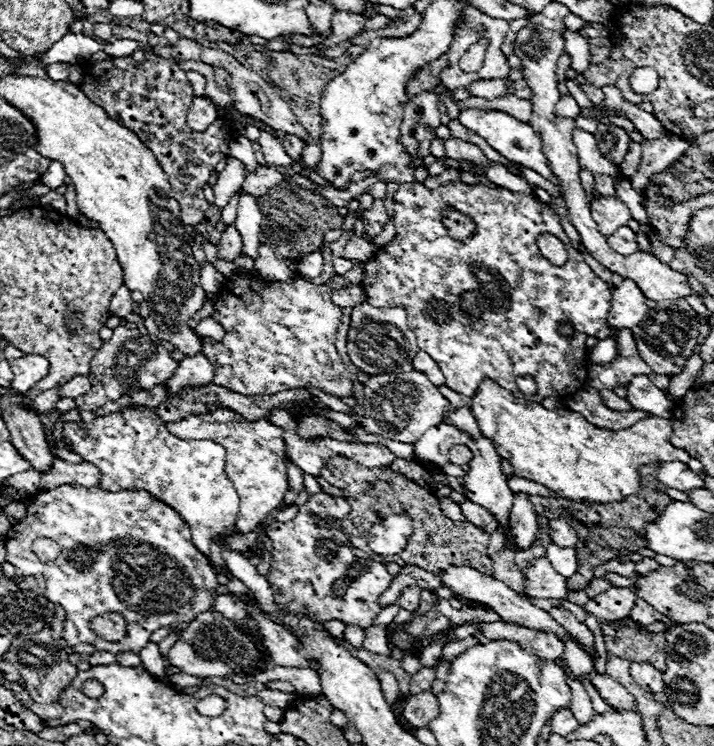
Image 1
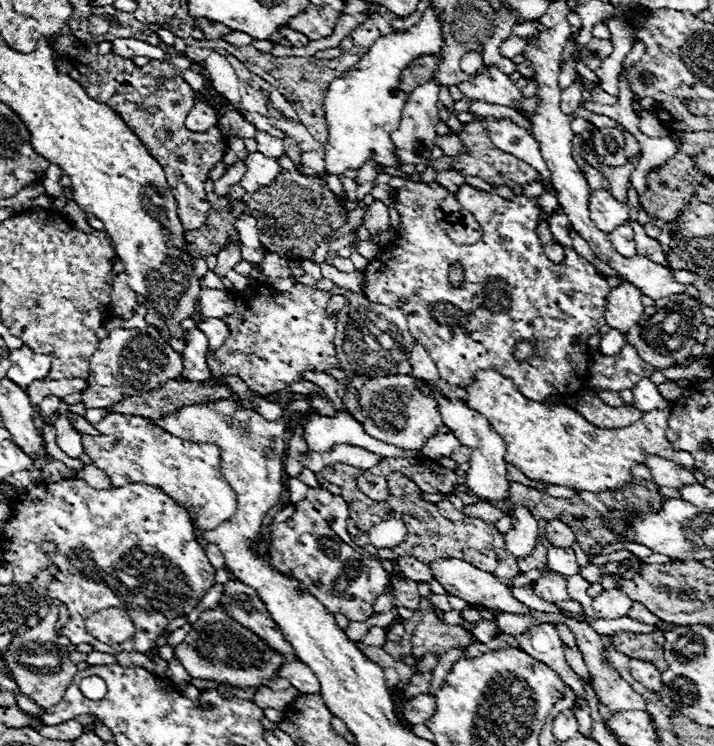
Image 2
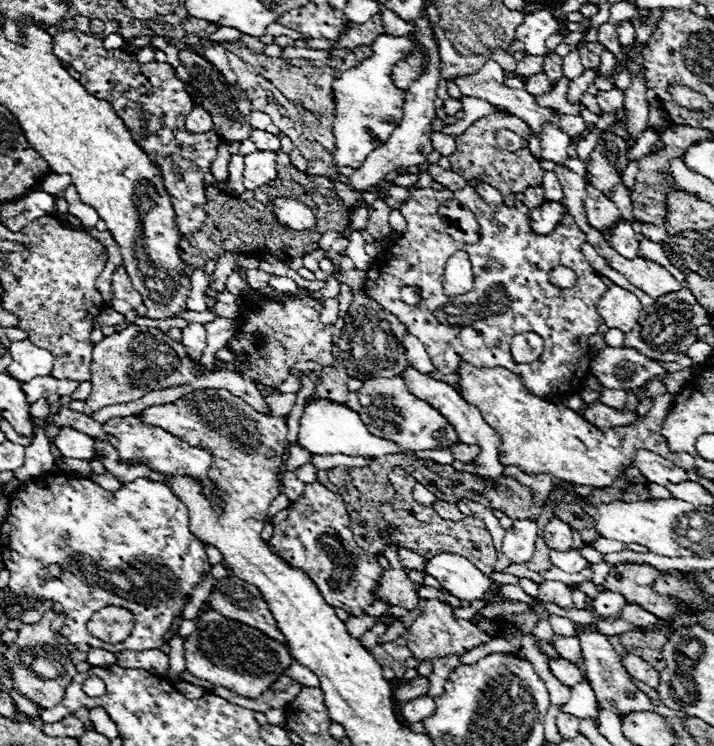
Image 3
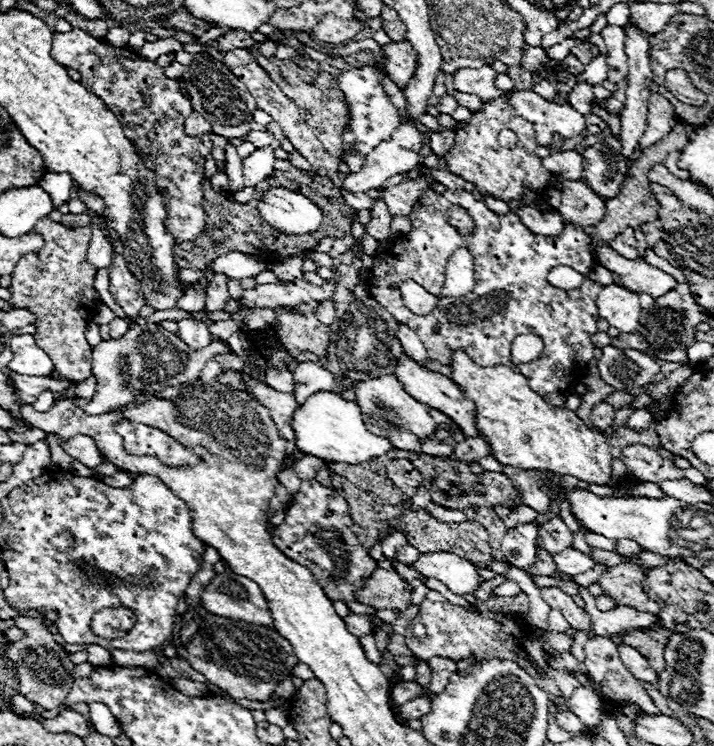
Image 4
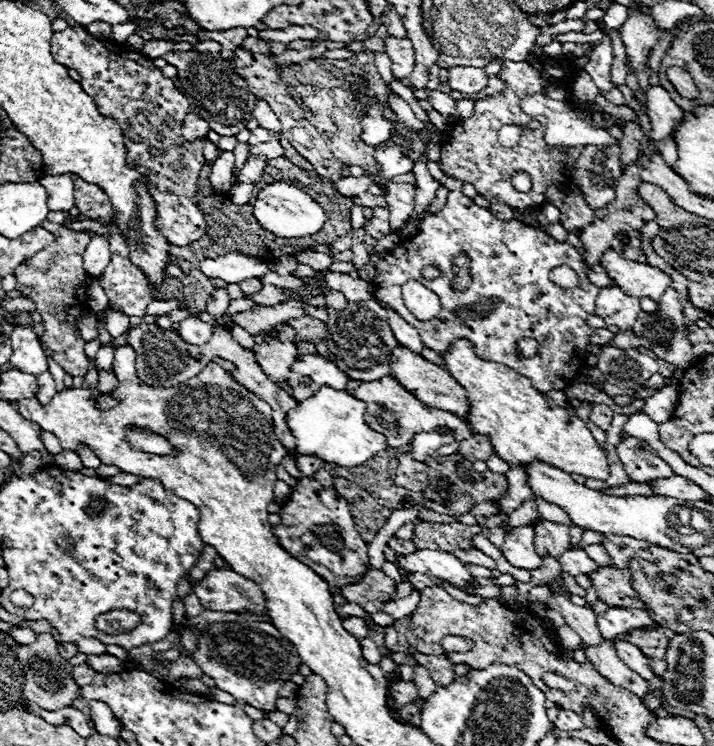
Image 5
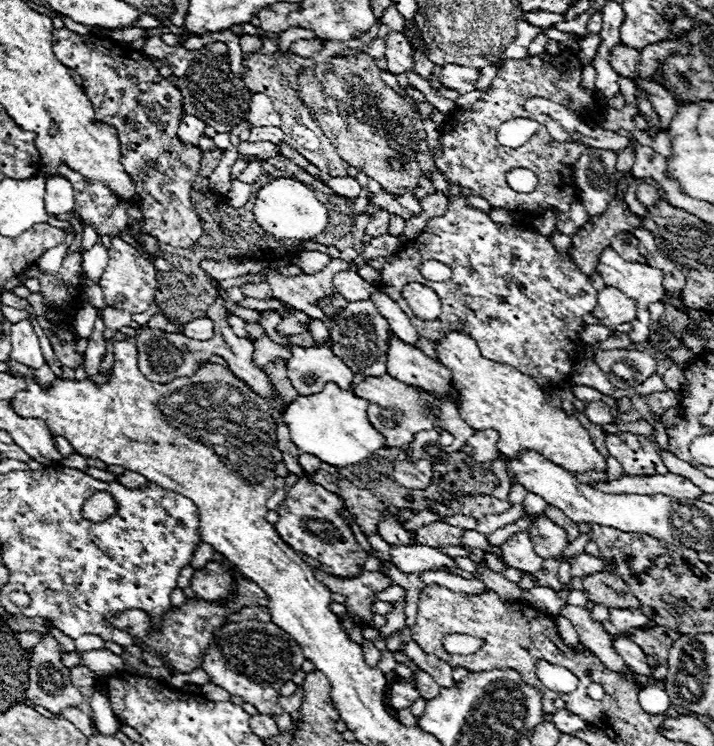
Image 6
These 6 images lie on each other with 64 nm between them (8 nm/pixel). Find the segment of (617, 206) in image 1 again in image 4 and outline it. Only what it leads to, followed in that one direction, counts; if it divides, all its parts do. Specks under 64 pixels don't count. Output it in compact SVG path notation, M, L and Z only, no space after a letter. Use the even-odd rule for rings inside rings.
M580 180L564 182L562 206L558 212L564 222L574 222L580 226L596 226L604 218L606 202L592 192L592 188Z

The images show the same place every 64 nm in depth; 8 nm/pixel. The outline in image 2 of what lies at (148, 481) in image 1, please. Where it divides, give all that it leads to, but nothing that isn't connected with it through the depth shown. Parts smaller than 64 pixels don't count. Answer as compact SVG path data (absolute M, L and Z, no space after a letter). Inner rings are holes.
M108 414L100 422L96 422L94 428L100 432L100 436L82 434L84 454L88 454L90 460L102 472L106 472L106 476L112 480L112 486L120 488L124 484L142 482L142 484L152 484L152 486L160 488L166 496L172 496L172 500L176 500L176 504L182 504L182 508L190 516L190 522L194 524L194 536L202 544L204 544L202 532L212 530L234 516L236 494L220 476L220 448L216 444L194 444L188 440L176 438L176 436L168 434L164 428L156 426L152 420L142 418L142 416L130 416L130 414Z

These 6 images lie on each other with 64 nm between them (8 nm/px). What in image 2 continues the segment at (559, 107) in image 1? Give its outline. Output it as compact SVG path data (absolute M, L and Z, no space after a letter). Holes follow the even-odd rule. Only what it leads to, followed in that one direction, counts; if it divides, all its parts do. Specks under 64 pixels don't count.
M572 82L566 90L562 90L562 112L564 114L574 114L574 110L580 106L580 94L584 86L580 82Z

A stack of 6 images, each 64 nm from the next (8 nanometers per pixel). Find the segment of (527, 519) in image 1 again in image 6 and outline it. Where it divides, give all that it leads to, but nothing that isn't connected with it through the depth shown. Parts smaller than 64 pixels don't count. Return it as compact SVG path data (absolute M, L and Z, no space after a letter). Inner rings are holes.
M520 530L514 536L510 536L500 546L500 550L502 550L502 556L510 568L516 568L516 570L522 570L528 574L542 570L544 560L540 556L536 556L528 530Z

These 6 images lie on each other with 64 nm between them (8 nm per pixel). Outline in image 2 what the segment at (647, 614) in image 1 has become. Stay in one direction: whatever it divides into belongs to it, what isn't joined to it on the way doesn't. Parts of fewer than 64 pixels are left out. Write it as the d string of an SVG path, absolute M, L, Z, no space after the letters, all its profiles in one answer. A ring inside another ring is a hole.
M634 602L630 612L628 612L628 618L636 620L636 622L642 622L642 624L660 624L660 618L654 616L652 612L648 612L648 608L644 608L644 604L640 602Z

